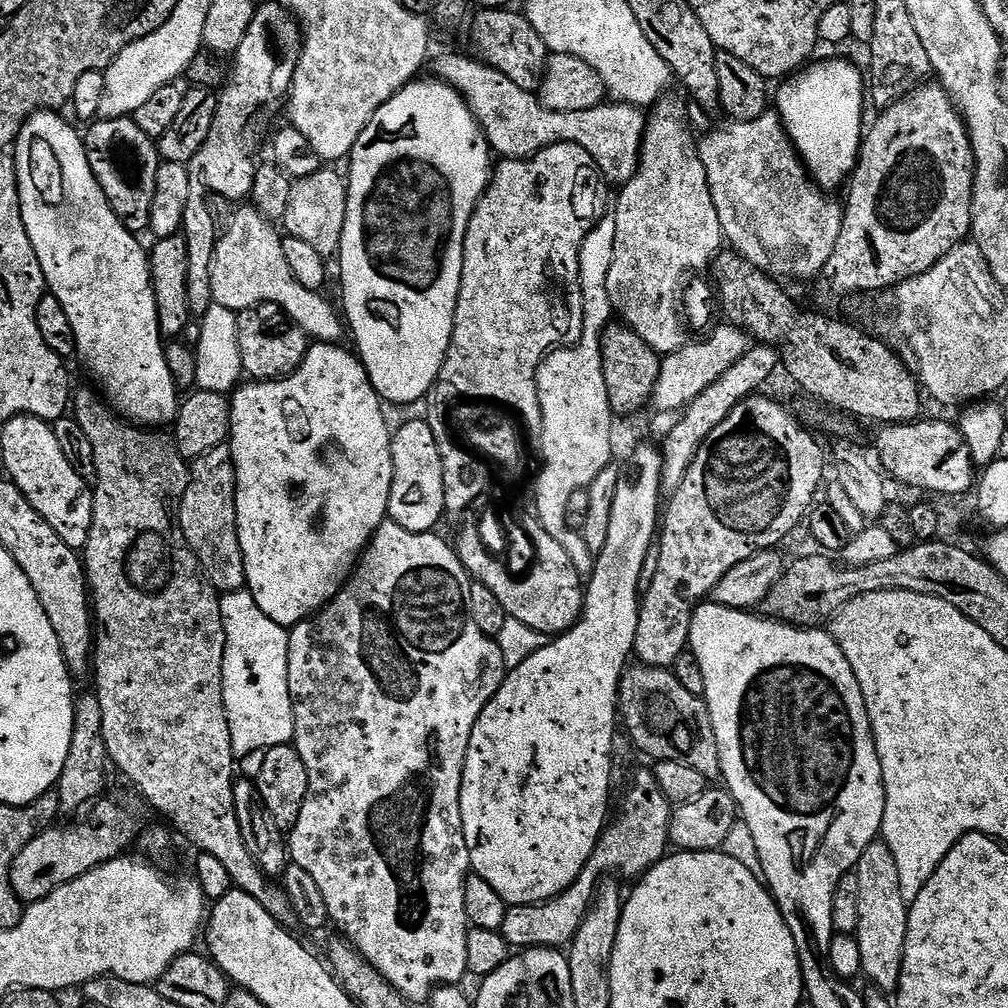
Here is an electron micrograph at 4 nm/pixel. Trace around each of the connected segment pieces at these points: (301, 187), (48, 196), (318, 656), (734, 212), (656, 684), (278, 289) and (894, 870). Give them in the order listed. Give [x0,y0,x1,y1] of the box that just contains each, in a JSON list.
[[282,167,348,258],[14,110,182,430],[287,519,506,1005],[699,110,844,277],[618,666,721,782],[212,207,346,344],[854,842,909,994]]

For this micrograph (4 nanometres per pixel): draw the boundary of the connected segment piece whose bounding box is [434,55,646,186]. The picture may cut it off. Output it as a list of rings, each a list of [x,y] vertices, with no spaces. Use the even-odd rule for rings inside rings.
[[[440,56],[436,60],[435,79],[449,84],[464,98],[472,117],[488,138],[488,147],[506,160],[527,160],[555,144],[577,144],[594,158],[596,169],[609,185],[623,186],[634,178],[640,165],[640,147],[644,141],[646,112],[633,104],[605,102],[594,110],[559,112],[550,110],[533,93],[514,86],[506,74],[489,64],[468,56]]]

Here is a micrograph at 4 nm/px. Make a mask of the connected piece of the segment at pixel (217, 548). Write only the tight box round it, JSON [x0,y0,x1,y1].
[180,447,246,593]

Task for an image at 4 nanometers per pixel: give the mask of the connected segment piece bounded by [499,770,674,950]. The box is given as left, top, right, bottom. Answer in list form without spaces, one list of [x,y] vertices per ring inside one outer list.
[[[655,771],[638,773],[624,796],[620,813],[617,816],[615,813],[614,819],[605,827],[599,842],[596,843],[594,854],[588,860],[588,865],[581,870],[580,877],[559,896],[554,896],[543,904],[514,904],[509,907],[499,930],[506,938],[509,949],[560,950],[571,945],[592,908],[593,900],[596,899],[596,893],[604,878],[600,876],[607,872],[621,872],[624,876],[639,878],[649,872],[659,860],[669,855],[673,811],[674,806],[656,781]]]

